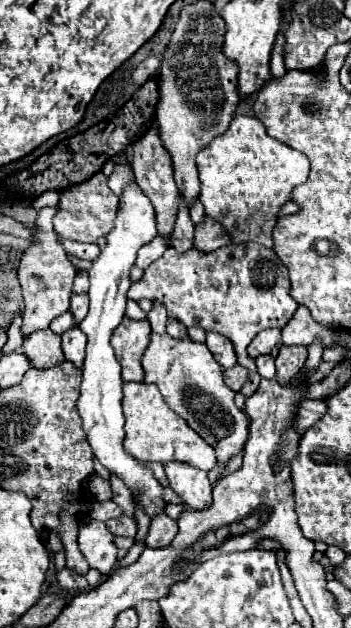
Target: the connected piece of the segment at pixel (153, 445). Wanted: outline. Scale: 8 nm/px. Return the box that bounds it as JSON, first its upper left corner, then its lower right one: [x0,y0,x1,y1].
[122,382,216,470]

